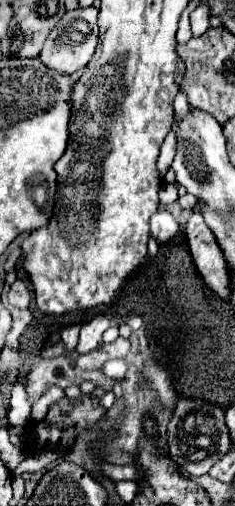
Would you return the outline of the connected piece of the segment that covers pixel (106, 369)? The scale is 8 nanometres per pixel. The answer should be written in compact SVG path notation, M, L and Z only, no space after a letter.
M115 359L115 361L107 361L103 365L103 373L111 379L123 379L127 371L127 363L123 359Z

